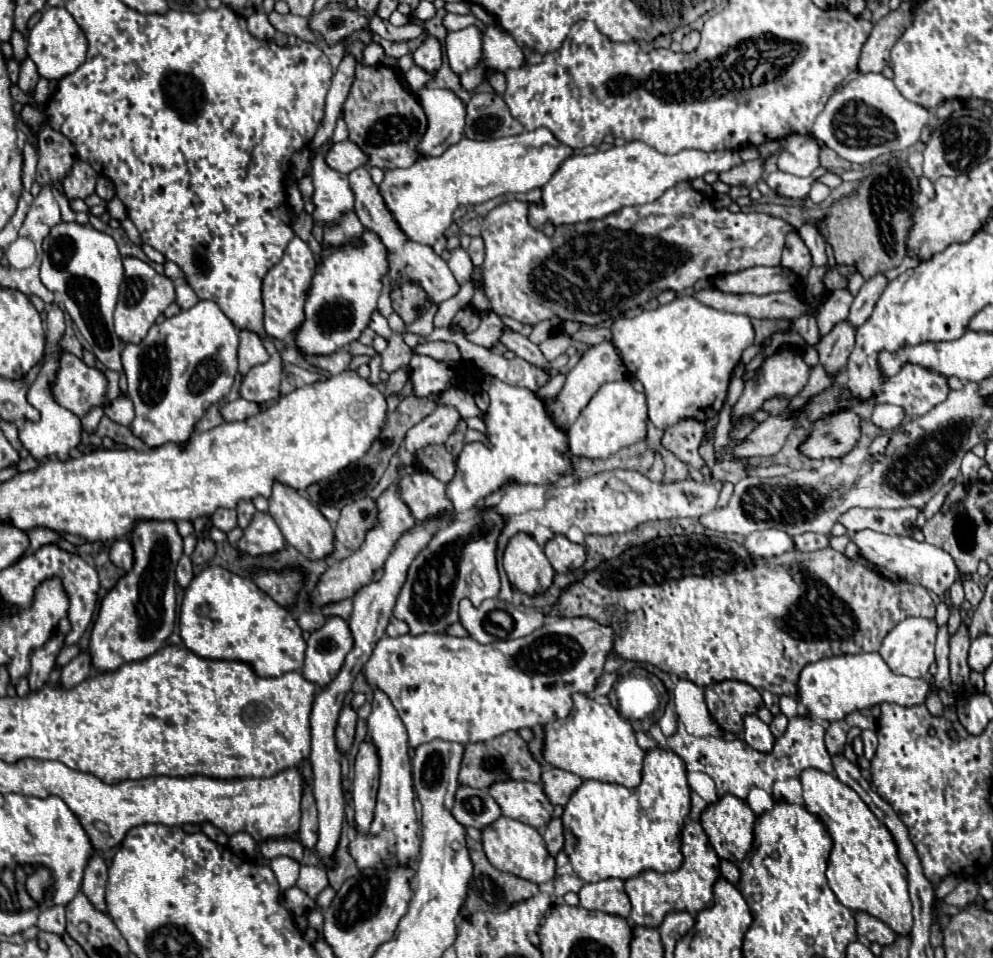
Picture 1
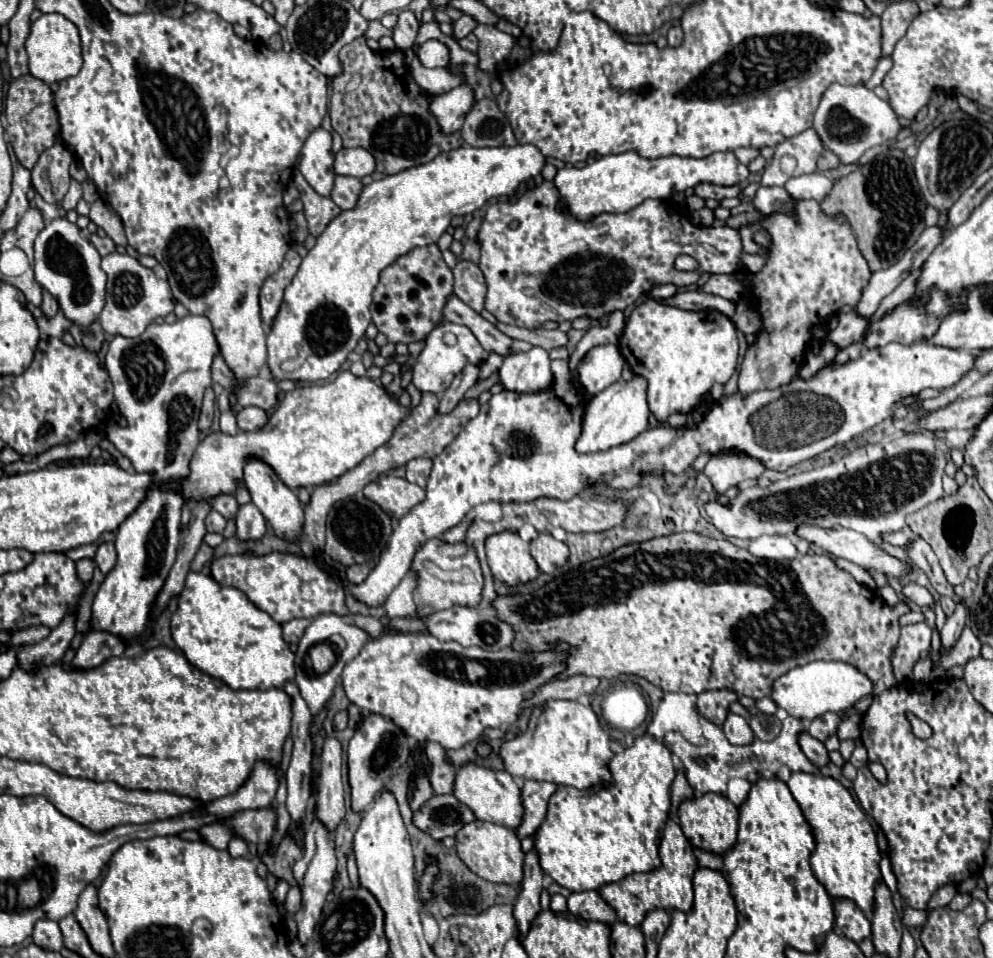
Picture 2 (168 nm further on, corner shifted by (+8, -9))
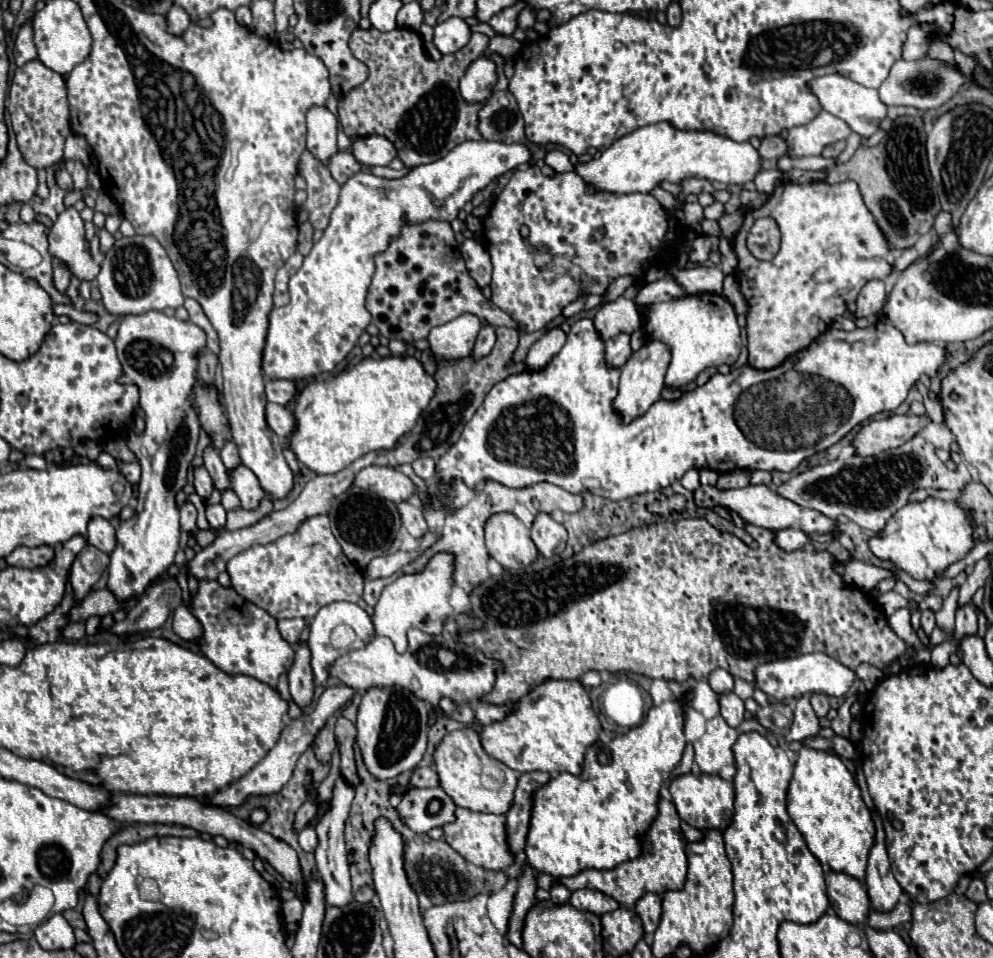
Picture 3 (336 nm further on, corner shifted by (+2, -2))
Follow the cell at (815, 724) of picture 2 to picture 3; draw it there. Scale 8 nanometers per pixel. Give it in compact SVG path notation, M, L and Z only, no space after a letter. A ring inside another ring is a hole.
M810 696L810 702L812 702L812 708L816 712L818 718L824 718L830 710L830 704L828 704L828 698L826 696Z

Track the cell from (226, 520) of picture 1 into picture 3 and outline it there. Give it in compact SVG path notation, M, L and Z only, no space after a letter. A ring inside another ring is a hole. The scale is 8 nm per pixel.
M210 504L206 506L206 518L212 528L224 528L226 524L226 510L222 504Z

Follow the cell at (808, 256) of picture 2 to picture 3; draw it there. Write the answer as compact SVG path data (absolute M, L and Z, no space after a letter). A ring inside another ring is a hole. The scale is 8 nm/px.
M850 180L840 182L840 184L834 184L834 186L830 186L830 184L826 184L826 182L812 182L812 184L782 182L782 184L770 194L768 202L766 202L762 208L750 210L750 212L746 214L746 220L744 220L740 232L738 232L736 238L734 238L734 252L736 252L736 256L738 256L736 280L738 280L738 284L740 284L740 292L744 294L746 302L748 302L748 310L750 310L750 312L748 312L748 324L746 324L746 332L748 332L748 354L750 354L750 356L748 356L748 364L750 364L752 368L756 368L756 370L772 370L772 368L778 368L788 356L794 356L794 354L802 352L804 348L808 348L808 346L812 344L812 340L816 340L816 338L830 326L830 322L834 322L836 316L840 316L840 314L846 312L846 304L856 300L856 296L858 296L858 292L864 288L864 284L868 284L870 280L884 280L884 278L892 272L890 264L884 260L884 258L888 256L888 252L890 252L890 250L888 250L888 244L886 244L886 240L884 240L880 228L876 226L874 218L870 216L866 204L862 202L862 196L860 196L860 192L858 192L858 186L856 186L854 182L850 182ZM762 216L772 216L772 218L778 222L780 232L782 232L780 250L778 250L778 254L776 254L770 262L760 262L760 260L756 260L756 258L748 252L748 248L746 248L746 236L748 236L748 232L750 232L754 220L758 220L758 218L762 218Z

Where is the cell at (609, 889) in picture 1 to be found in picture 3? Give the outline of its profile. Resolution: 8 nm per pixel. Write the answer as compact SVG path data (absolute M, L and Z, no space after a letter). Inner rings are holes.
M574 890L570 904L578 910L588 910L588 912L594 912L598 916L612 912L620 906L614 898L610 898L598 890Z

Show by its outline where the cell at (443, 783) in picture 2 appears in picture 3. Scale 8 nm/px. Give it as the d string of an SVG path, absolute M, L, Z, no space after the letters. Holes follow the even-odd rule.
M418 768L418 770L414 770L410 784L416 788L436 788L436 786L440 786L440 778L434 768Z

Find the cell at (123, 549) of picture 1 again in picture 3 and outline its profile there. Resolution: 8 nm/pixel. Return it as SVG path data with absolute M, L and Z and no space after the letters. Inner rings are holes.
M100 516L90 520L86 538L88 538L88 544L96 546L106 554L112 554L116 548L116 528L108 520L102 520Z

